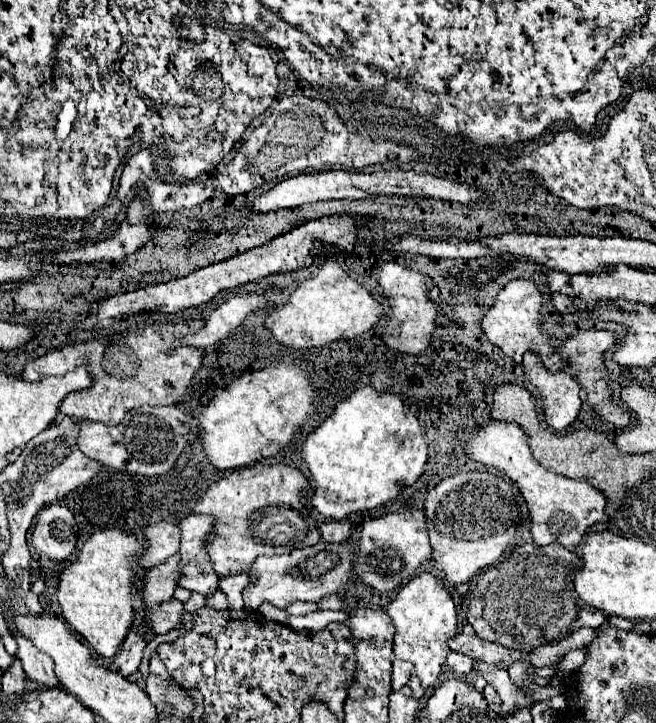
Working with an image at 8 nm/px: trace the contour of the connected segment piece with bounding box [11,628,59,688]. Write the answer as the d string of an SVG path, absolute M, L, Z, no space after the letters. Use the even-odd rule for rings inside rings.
M17 628L11 630L13 638L17 642L17 656L23 664L25 674L35 680L41 688L55 688L59 684L55 672L53 672L53 660L49 658L49 654L39 652L33 642L29 638L25 638Z

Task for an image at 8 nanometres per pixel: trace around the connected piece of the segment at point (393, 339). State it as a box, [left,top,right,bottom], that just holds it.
[379,262,437,352]

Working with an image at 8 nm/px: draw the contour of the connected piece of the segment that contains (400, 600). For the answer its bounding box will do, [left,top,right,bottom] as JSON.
[387,574,457,688]

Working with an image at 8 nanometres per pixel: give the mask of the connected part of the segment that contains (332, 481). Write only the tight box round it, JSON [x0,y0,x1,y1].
[303,386,427,520]

